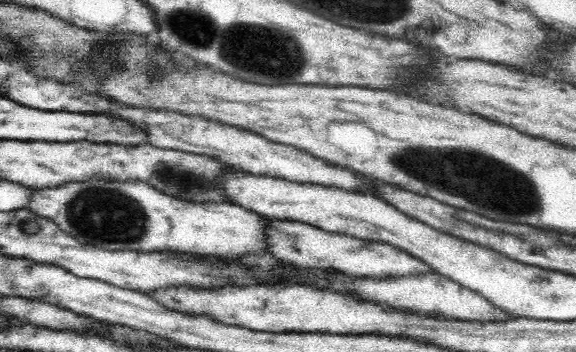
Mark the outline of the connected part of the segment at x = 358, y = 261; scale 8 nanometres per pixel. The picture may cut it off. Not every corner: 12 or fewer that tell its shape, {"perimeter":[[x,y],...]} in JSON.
{"perimeter":[[273,220],[267,245],[298,268],[381,280],[439,274],[392,244]]}

